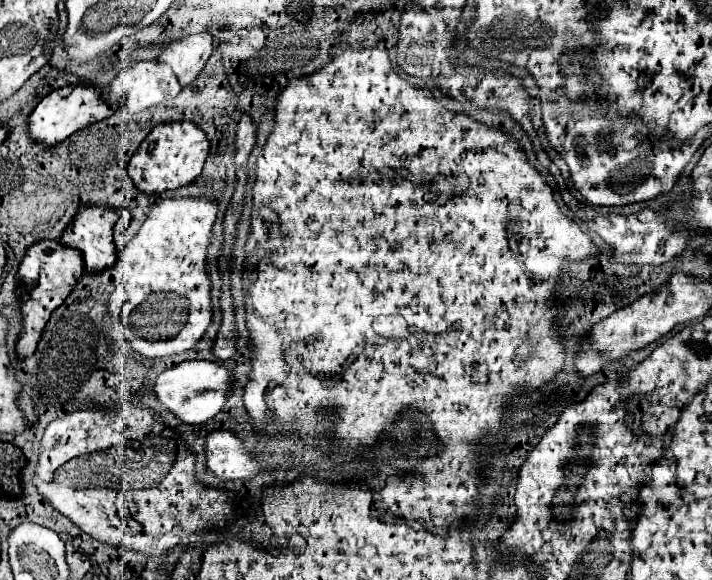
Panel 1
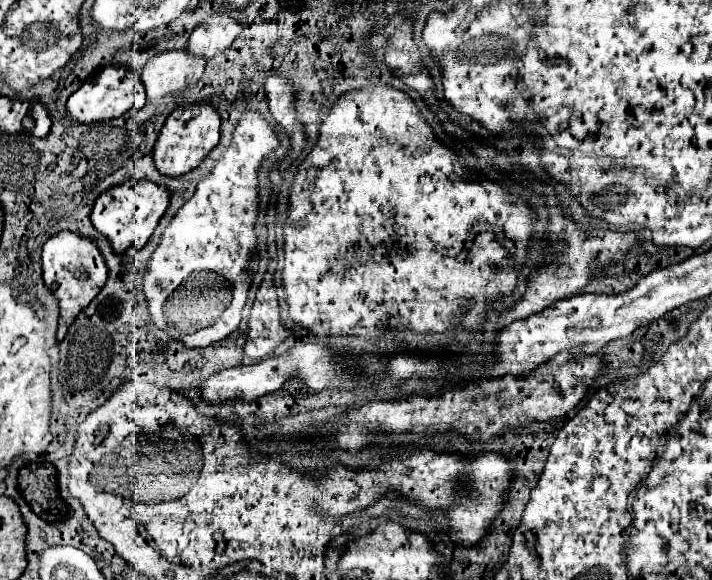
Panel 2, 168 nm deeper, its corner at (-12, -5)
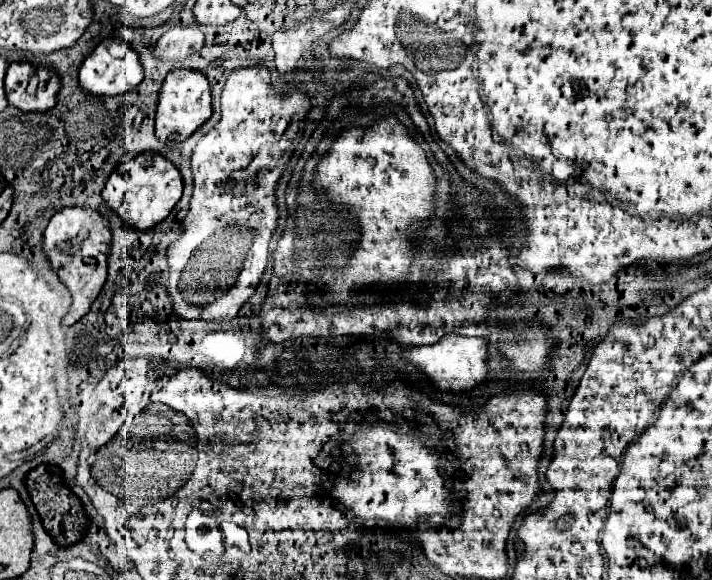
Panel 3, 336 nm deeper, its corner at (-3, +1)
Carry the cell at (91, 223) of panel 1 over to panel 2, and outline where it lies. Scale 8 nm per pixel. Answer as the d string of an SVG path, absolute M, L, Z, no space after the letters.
M128 180L120 184L118 188L110 188L104 192L92 210L92 224L110 240L114 252L122 254L128 250L128 246L134 242L134 238L148 240L158 226L160 218L168 210L172 192L166 186L158 186L150 180Z

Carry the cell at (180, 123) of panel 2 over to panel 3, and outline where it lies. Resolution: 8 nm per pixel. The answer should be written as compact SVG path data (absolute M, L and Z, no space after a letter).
M173 70L167 74L163 88L159 92L157 116L155 116L155 136L171 146L187 140L199 126L203 126L211 118L211 90L209 82L203 74L193 70Z

